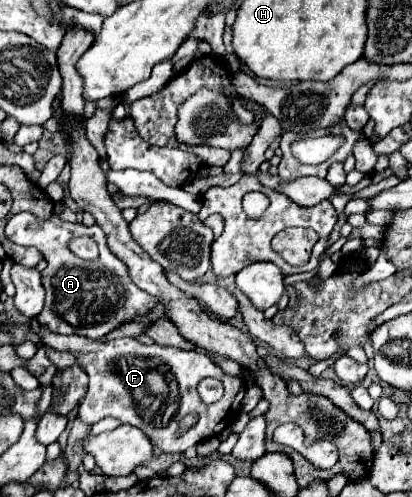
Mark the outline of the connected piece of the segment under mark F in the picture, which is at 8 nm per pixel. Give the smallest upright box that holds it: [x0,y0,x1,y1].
[28,318,244,452]

